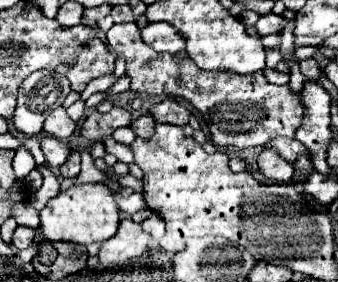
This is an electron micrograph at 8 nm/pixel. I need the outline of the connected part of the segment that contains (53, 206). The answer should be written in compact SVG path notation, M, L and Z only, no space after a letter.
M75 184L65 192L59 192L47 202L39 212L41 216L41 236L47 242L73 242L73 244L91 244L105 242L115 236L119 226L119 206L105 184Z

